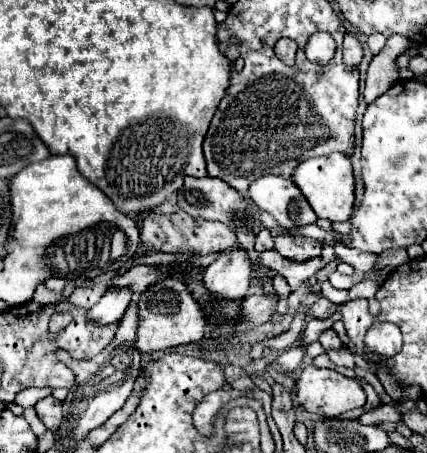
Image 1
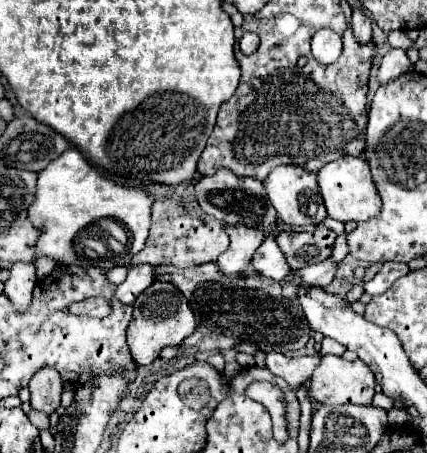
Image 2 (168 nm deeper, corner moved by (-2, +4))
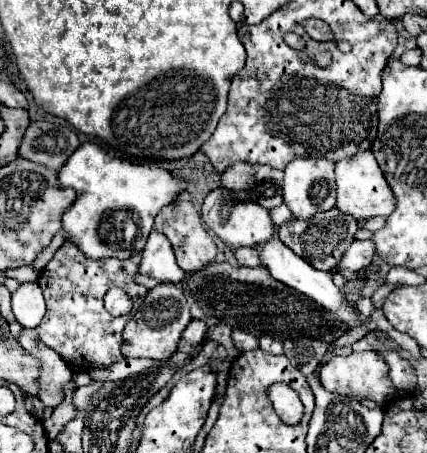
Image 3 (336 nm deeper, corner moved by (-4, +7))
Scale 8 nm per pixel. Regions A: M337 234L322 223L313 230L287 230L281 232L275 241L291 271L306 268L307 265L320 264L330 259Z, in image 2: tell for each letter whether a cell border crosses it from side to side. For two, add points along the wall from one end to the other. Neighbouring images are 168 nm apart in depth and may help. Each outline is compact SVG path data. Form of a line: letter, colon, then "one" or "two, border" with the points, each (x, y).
A: one

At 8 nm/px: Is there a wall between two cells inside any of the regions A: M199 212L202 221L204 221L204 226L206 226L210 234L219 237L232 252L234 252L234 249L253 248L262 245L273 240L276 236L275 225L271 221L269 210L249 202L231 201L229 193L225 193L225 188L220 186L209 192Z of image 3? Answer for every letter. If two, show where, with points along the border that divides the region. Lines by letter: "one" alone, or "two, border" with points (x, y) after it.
A: one

